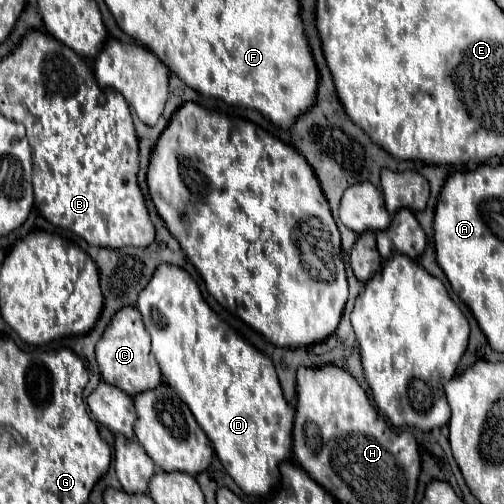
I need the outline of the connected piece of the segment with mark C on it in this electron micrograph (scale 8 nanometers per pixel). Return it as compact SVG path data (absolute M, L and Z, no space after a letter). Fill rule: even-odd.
M123 307L115 313L115 317L107 325L103 337L97 341L95 355L97 355L97 363L99 363L103 381L123 389L131 397L141 391L155 389L161 381L159 365L157 365L155 357L151 355L151 337L143 327L141 313L137 311L137 307Z

